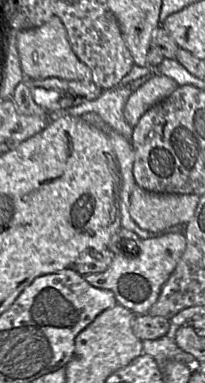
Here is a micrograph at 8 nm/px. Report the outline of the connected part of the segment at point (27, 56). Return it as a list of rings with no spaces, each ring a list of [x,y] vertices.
[[[56,16],[40,27],[19,31],[17,50],[21,69],[28,79],[56,77],[69,81],[92,82],[90,68],[80,61],[72,50],[66,28]]]

